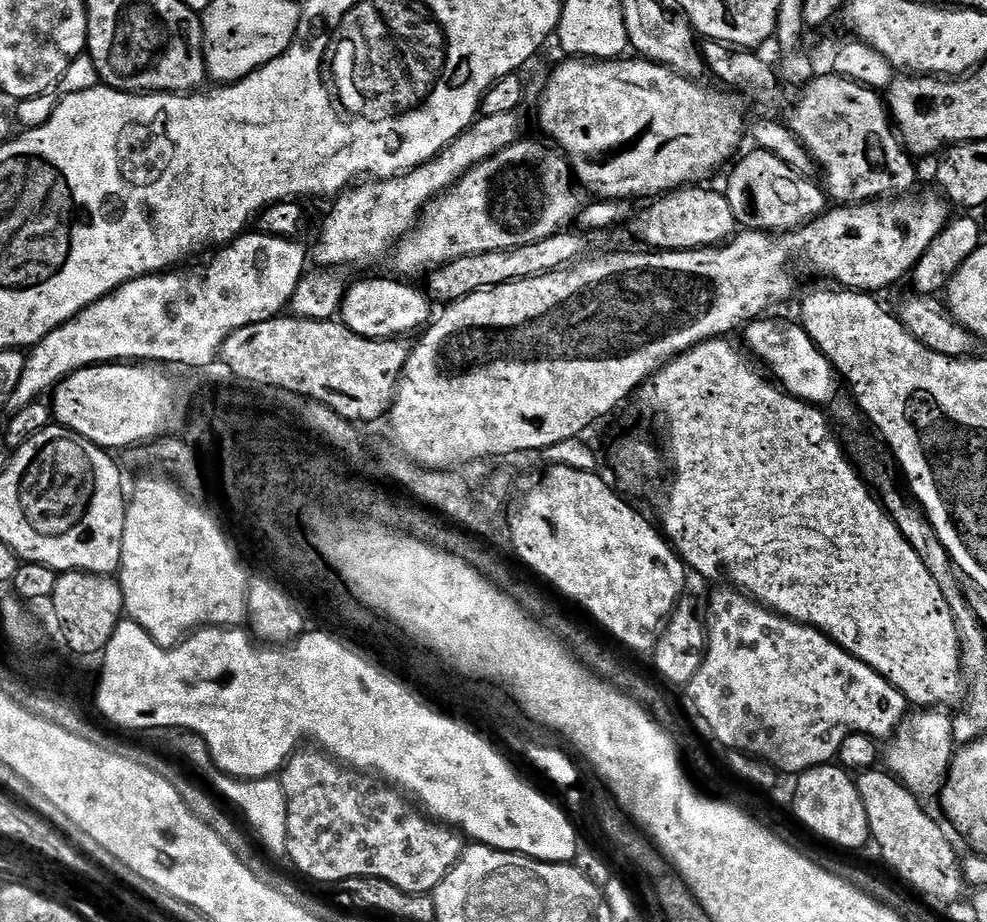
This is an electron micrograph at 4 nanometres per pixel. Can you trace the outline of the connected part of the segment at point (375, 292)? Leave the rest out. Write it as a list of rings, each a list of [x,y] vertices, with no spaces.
[[[370,278],[362,280],[347,289],[344,303],[341,304],[340,318],[352,332],[373,340],[395,339],[414,331],[416,328],[427,327],[434,316],[431,299],[408,285],[388,278]]]

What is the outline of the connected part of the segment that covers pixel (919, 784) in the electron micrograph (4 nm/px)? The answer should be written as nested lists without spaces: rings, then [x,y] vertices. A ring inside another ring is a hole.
[[[920,710],[917,712],[920,713],[916,717],[913,715],[900,726],[895,738],[887,745],[886,752],[893,755],[896,772],[900,772],[897,780],[903,782],[918,798],[935,797],[948,774],[948,767],[952,764],[954,749],[958,744],[956,729],[954,721],[952,722],[951,718],[944,713],[947,711]]]

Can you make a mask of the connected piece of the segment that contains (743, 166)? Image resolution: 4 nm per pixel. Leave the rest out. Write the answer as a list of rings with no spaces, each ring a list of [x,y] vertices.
[[[755,150],[741,158],[728,176],[726,195],[737,225],[744,230],[765,230],[776,234],[804,227],[825,211],[826,192],[812,180],[799,176],[797,169],[769,150]]]

